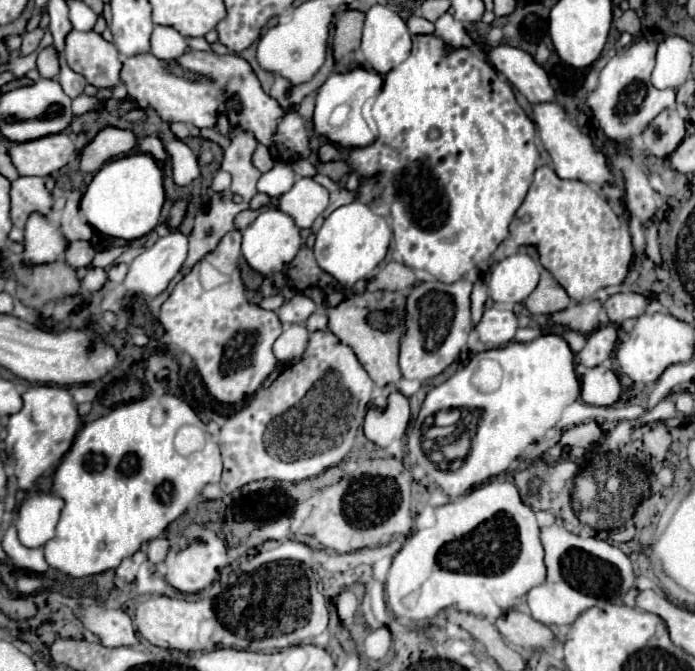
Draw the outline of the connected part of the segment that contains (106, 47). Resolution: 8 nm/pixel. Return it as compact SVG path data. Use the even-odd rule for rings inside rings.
M71 30L65 38L65 60L67 66L85 76L85 80L93 86L111 88L119 84L121 60L117 48L103 40L97 32L77 32ZM113 52L115 52L115 68L113 68Z

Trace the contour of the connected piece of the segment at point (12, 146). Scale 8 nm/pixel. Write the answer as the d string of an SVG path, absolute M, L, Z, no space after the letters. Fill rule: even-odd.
M51 134L31 142L5 142L13 166L21 176L49 176L61 170L75 152L67 134Z

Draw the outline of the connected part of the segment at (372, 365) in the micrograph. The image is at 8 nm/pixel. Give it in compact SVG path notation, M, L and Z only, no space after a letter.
M377 290L374 292L365 291L364 293L355 293L345 296L337 306L327 306L327 318L329 318L329 330L347 346L353 348L355 356L359 358L359 362L363 364L363 368L367 370L367 374L373 378L373 382L377 386L387 386L387 384L397 384L401 380L401 372L399 372L399 342L405 333L403 325L403 334L401 330L393 328L389 332L381 332L381 330L373 330L367 322L365 316L371 312L371 308L391 308L391 302L399 308L405 307L407 295L403 292L389 292Z

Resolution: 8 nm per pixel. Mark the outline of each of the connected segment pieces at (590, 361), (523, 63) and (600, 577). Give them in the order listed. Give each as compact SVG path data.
M599 326L591 334L587 334L587 344L579 352L579 362L587 368L599 366L603 360L611 358L617 344L617 330L615 326Z
M503 44L487 48L485 54L491 66L501 72L531 104L551 102L555 98L547 72L535 62L529 52Z
M551 524L541 528L541 544L545 550L547 578L541 586L527 592L527 606L531 616L543 624L571 624L587 608L623 596L633 588L635 574L631 570L631 560L605 540L581 538L567 532L563 526Z

